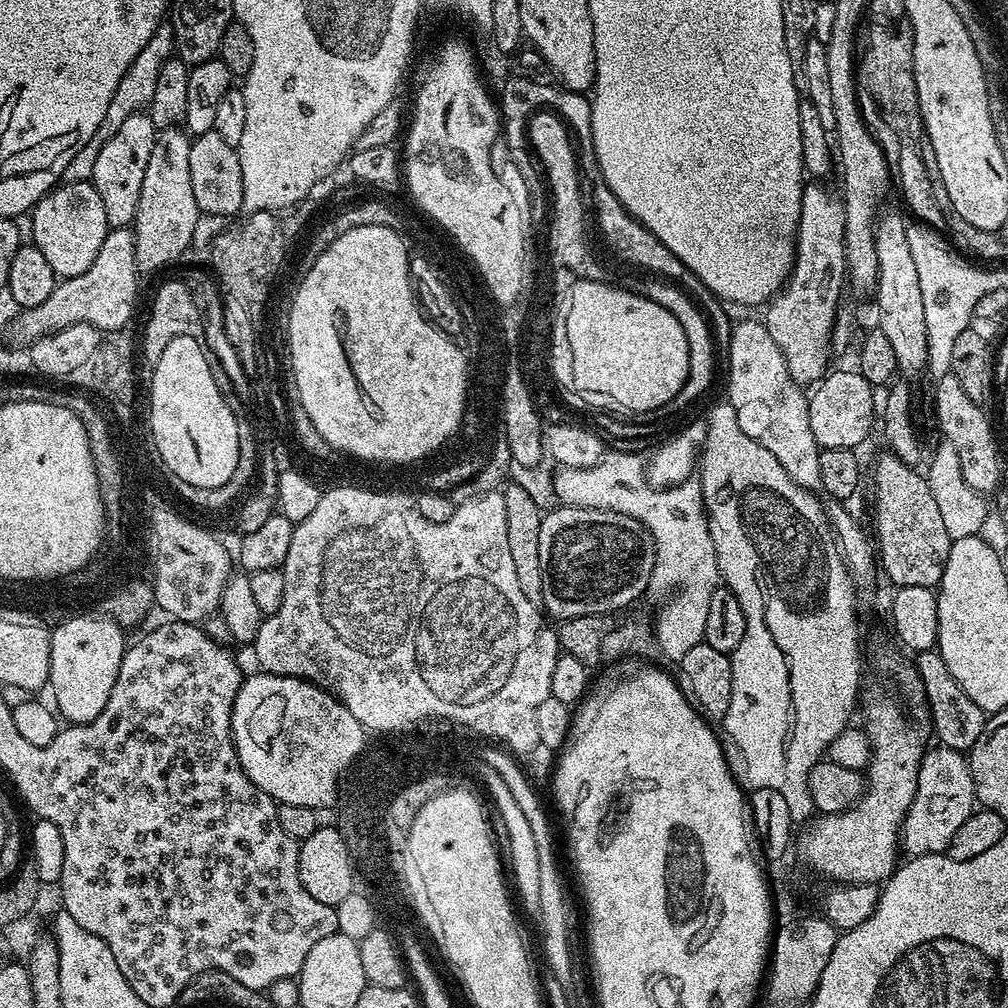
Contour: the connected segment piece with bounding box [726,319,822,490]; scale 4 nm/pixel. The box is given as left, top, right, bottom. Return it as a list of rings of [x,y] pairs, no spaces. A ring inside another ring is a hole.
[[[759,319],[744,320],[735,325],[726,346],[728,352],[727,403],[734,406],[736,421],[742,431],[754,442],[766,446],[774,458],[803,488],[816,490],[821,487],[822,474],[818,470],[818,458],[822,451],[814,442],[810,430],[810,410],[805,389],[790,378],[786,358],[778,350],[778,342],[770,338],[770,330]]]

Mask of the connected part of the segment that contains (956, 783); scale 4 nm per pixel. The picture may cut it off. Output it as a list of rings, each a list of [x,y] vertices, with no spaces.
[[[943,746],[935,747],[929,747],[924,753],[918,770],[918,790],[900,833],[903,851],[908,852],[909,857],[947,853],[950,838],[954,838],[958,826],[962,826],[962,822],[966,822],[966,818],[978,808],[967,755]]]

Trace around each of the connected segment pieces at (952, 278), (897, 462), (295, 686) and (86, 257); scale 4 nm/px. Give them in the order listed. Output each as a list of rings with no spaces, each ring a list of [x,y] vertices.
[[[908,222],[904,229],[918,269],[918,283],[922,285],[922,306],[926,306],[927,371],[939,378],[951,373],[950,357],[954,351],[954,342],[958,334],[962,334],[962,330],[973,323],[978,298],[992,290],[992,284],[996,284],[996,276],[980,276],[980,266],[961,255],[939,232],[932,229],[932,225]]]
[[[881,451],[872,468],[872,524],[876,527],[874,544],[878,549],[878,562],[882,572],[893,580],[896,588],[902,586],[926,586],[935,589],[942,578],[942,570],[946,570],[946,558],[950,558],[952,538],[946,532],[941,519],[931,486],[923,475],[916,473],[911,464],[902,462],[893,452]]]
[[[263,670],[243,681],[232,707],[232,741],[236,743],[236,757],[242,770],[277,804],[306,806],[317,810],[329,805],[332,776],[340,767],[354,762],[364,748],[366,729],[354,714],[342,714],[342,702],[324,692],[317,684],[293,676],[275,676]]]
[[[89,181],[61,183],[51,192],[45,192],[44,197],[32,209],[30,219],[31,243],[35,244],[38,250],[42,250],[46,262],[50,262],[50,270],[54,270],[60,278],[77,276],[90,270],[110,231],[102,198],[98,198],[98,190]]]

